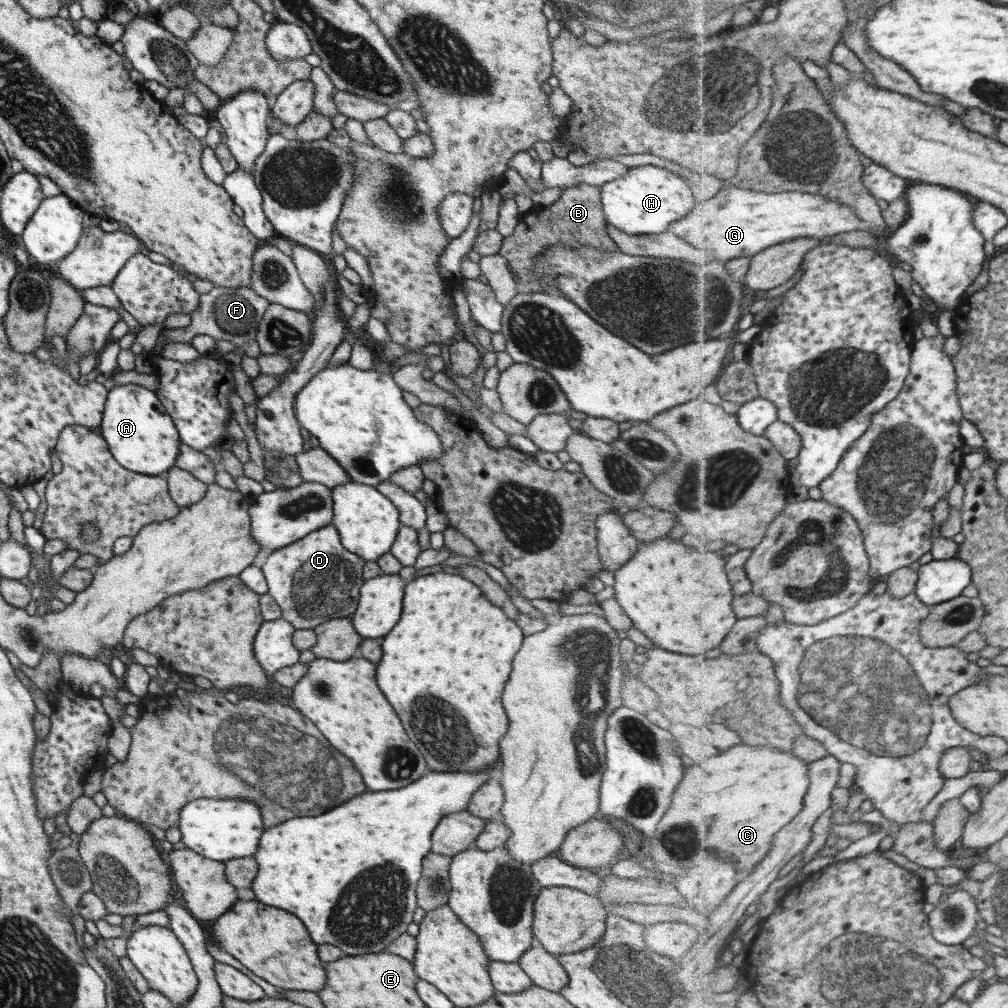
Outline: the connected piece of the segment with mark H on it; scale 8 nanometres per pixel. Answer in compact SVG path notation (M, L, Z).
M654 165L631 167L622 177L598 187L605 224L632 235L657 234L667 230L672 222L683 218L691 210L697 198L692 189L687 181L672 171L671 166L660 168Z

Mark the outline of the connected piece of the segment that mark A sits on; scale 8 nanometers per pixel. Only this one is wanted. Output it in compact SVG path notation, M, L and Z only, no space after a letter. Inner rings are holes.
M136 384L115 385L106 393L102 417L97 432L123 468L139 474L162 476L174 464L180 438L170 416L153 391Z

